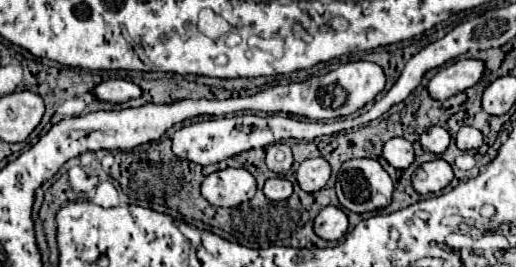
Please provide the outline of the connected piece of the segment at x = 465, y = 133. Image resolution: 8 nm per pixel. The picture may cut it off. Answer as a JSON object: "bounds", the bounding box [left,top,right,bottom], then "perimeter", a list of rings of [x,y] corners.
{"bounds":[455,125,483,149],"perimeter":[[[463,125],[455,137],[459,149],[479,149],[483,145],[483,135],[471,125]]]}

